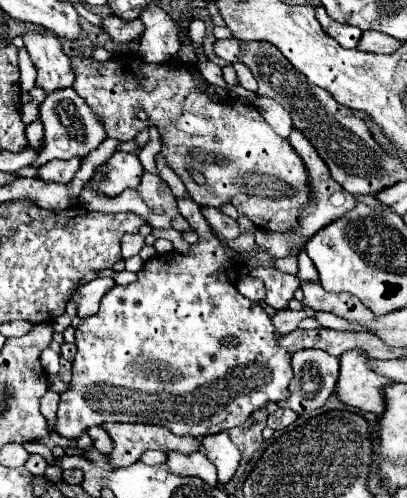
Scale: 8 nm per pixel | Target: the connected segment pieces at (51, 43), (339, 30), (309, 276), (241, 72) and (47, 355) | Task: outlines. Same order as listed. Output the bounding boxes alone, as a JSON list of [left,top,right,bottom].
[[24,32,74,94],[316,6,362,48],[296,250,318,282],[234,64,256,92],[42,348,58,374]]

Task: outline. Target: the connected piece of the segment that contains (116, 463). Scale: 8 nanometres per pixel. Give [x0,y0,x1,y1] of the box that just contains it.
[56,198,292,468]

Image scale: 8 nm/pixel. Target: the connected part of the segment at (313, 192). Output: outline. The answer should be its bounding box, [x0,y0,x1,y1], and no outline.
[288,130,356,242]

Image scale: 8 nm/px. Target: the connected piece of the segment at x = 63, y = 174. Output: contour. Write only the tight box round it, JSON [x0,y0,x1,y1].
[38,158,80,184]

